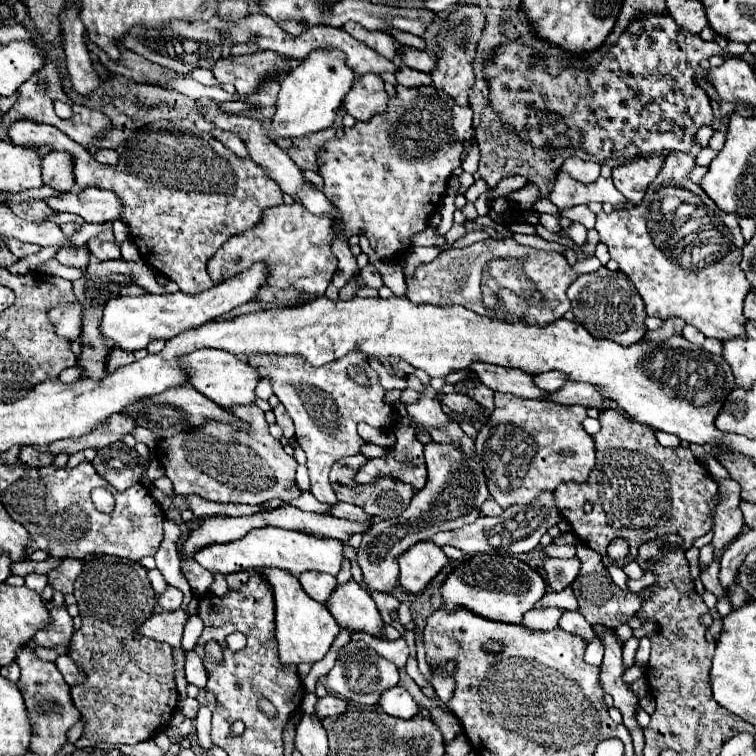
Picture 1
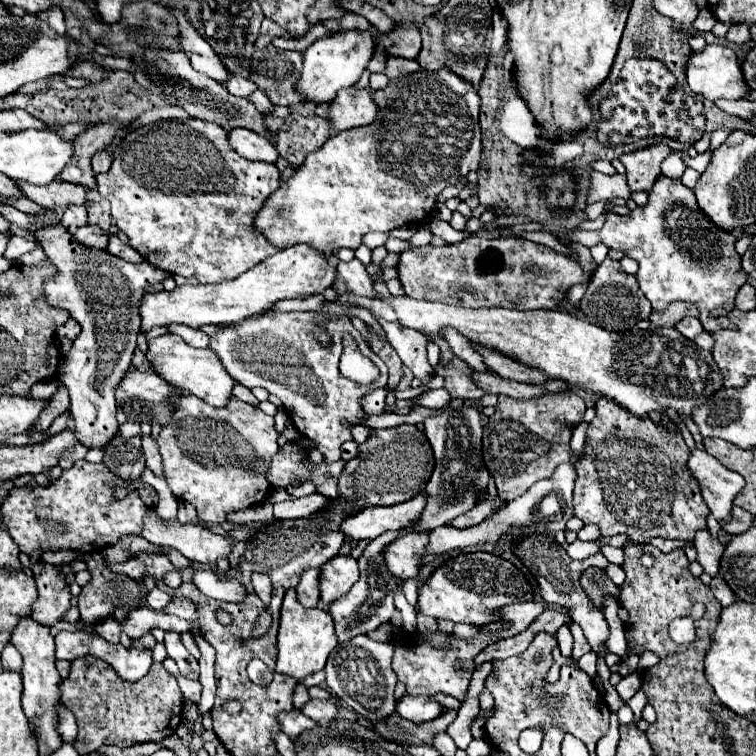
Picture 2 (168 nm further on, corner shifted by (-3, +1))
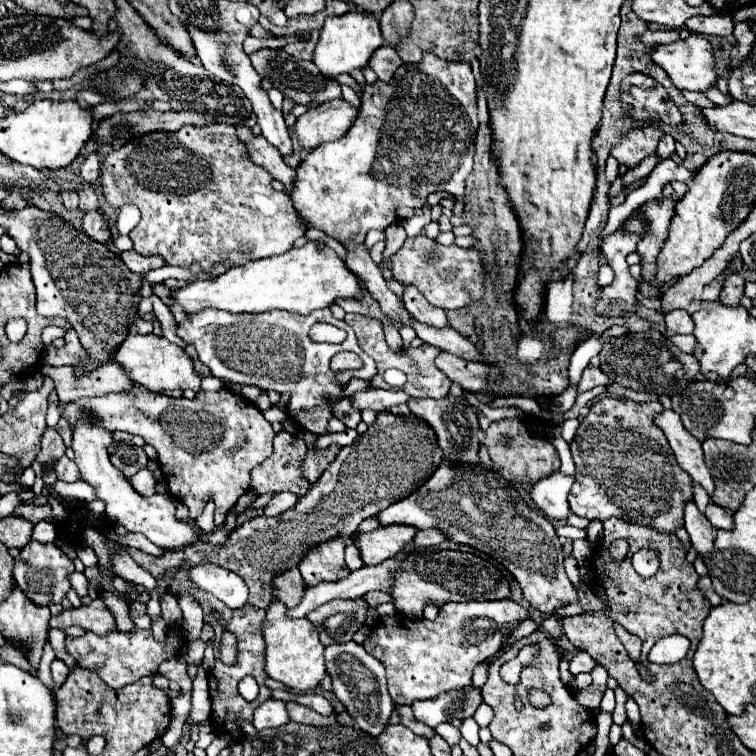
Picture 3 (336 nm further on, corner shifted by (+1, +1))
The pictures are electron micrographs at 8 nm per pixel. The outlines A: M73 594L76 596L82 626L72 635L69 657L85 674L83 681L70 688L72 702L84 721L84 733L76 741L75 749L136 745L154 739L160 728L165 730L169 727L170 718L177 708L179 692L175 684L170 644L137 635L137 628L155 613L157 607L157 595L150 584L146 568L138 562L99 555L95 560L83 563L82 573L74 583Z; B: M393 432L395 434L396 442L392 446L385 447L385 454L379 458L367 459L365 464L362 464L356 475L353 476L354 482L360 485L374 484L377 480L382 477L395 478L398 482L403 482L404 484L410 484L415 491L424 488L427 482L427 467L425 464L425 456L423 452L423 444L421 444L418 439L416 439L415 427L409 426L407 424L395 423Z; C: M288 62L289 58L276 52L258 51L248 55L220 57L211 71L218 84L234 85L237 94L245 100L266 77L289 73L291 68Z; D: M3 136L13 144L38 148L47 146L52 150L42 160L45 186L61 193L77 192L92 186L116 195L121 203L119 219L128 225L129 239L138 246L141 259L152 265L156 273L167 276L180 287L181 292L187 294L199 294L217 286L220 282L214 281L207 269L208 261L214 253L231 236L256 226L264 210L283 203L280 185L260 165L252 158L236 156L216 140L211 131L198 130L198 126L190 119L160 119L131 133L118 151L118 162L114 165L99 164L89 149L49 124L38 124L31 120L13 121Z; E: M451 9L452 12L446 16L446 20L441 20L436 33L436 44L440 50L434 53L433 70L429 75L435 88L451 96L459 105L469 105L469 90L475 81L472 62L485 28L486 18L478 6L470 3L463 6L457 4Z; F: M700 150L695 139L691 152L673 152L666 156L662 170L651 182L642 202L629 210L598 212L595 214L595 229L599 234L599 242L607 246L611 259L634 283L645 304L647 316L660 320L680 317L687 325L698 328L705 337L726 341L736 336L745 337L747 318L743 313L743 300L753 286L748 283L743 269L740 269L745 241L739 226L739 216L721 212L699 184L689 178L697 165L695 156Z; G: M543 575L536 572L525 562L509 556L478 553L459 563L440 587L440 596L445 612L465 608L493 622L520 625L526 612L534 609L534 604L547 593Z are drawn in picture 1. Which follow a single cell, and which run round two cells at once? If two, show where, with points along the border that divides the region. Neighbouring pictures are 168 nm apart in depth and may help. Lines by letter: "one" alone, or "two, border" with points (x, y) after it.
A: one
B: one
C: one
D: two, border (52, 151), (68, 151), (74, 158), (75, 183), (71, 190)
E: one
F: one
G: one

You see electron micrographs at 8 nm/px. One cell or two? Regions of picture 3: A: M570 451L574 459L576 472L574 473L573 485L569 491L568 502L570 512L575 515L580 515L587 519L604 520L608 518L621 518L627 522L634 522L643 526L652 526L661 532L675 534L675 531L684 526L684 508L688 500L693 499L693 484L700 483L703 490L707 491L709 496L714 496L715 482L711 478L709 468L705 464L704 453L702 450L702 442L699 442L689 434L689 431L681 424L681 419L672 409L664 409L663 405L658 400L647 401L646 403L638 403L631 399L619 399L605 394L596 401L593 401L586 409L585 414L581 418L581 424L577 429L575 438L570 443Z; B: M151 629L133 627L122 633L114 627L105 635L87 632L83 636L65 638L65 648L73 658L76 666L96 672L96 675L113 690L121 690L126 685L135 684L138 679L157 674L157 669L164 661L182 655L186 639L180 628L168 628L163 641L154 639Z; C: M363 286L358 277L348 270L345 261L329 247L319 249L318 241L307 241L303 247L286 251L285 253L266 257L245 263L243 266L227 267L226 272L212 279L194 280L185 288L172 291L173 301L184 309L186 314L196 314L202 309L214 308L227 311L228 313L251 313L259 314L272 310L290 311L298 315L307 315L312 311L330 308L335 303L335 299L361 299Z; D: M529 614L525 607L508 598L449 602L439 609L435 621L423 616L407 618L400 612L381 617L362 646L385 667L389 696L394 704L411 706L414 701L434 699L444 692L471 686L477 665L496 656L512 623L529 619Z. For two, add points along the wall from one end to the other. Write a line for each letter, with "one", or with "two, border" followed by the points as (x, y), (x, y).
A: two, border (664, 409), (652, 422), (664, 435), (676, 462), (693, 482)
B: one
C: one
D: one

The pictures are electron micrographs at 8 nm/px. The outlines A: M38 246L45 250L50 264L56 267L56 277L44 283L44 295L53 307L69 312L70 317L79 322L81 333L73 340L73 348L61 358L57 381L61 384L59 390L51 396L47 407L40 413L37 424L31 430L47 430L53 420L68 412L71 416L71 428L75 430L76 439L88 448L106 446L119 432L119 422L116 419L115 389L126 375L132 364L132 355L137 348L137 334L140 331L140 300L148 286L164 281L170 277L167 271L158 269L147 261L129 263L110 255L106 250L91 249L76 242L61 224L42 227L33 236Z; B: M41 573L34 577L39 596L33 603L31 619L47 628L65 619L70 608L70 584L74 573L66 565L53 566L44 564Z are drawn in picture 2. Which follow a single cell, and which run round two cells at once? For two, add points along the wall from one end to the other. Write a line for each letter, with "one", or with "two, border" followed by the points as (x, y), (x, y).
A: two, border (61, 385), (67, 389), (69, 412)
B: one

